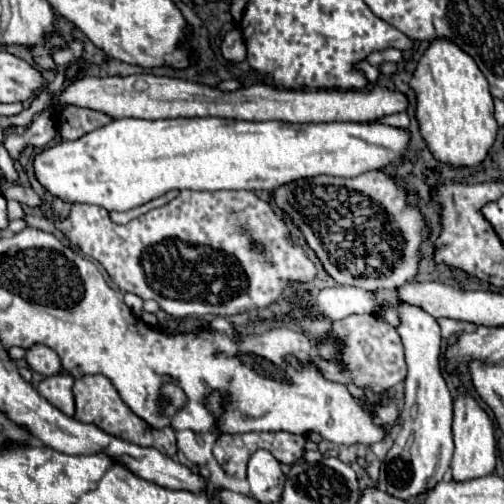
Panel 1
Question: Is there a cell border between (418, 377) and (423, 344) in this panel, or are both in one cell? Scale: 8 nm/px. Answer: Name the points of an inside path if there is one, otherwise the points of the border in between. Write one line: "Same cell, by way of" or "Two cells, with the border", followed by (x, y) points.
Same cell, by way of (423, 361)

